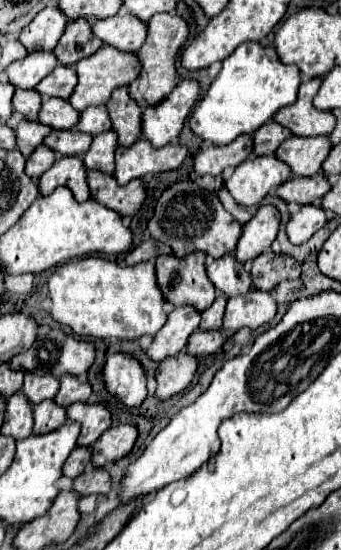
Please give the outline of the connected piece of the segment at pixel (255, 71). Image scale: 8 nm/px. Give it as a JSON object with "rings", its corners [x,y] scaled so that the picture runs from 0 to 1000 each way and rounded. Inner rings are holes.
{"rings":[[[713,78],[654,111],[636,144],[566,202],[554,231],[566,245],[595,256],[666,264],[701,245],[748,242],[754,231],[783,224],[824,195],[859,187],[871,180],[877,151],[883,136],[871,133],[871,122],[830,118],[801,85],[777,89],[765,78]]]}

